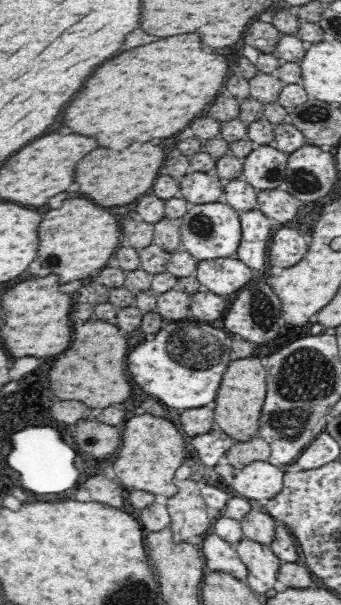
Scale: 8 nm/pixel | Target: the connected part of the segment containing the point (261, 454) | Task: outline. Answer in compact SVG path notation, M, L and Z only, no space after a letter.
M259 435L248 440L235 440L232 448L226 450L223 461L231 464L235 470L244 468L254 460L268 460L270 458L270 445Z

